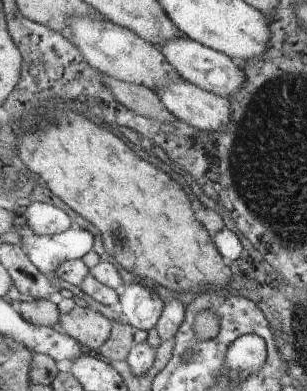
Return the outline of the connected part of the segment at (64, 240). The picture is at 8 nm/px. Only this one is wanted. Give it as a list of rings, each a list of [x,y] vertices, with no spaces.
[[[22,213],[20,217],[21,221],[20,224],[18,224],[18,230],[24,227],[27,231],[22,236],[23,245],[27,247],[28,251],[26,254],[31,260],[31,263],[39,268],[39,271],[51,281],[51,284],[58,287],[57,281],[59,281],[59,277],[55,275],[55,271],[63,261],[75,260],[87,255],[93,247],[93,234],[85,228],[80,227],[78,224],[73,224],[67,231],[52,236],[37,235],[36,233],[33,233],[31,228],[22,220]]]

